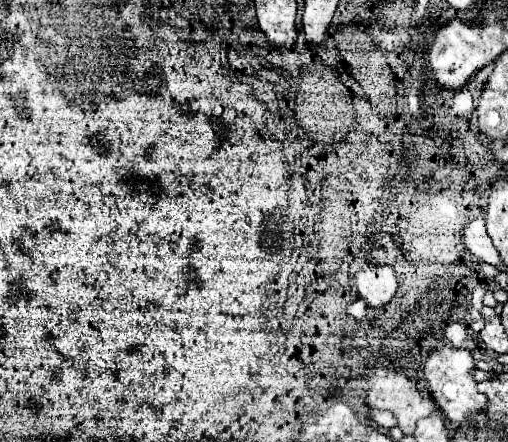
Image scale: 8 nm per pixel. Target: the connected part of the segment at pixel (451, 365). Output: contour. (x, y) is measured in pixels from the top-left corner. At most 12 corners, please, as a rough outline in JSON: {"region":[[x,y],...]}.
{"region":[[435,349],[423,369],[433,401],[457,425],[477,425],[487,397],[473,355]]}

